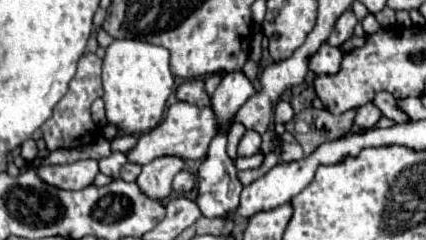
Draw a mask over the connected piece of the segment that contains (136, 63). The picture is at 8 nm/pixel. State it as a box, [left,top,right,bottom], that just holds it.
[102,40,174,134]

